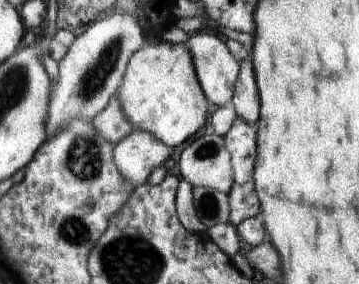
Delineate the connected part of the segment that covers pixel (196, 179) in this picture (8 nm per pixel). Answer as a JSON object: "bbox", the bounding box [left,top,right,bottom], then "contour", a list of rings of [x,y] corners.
{"bbox":[179,134,233,193],"contour":[[[201,134],[182,151],[179,161],[181,175],[184,180],[193,186],[206,186],[222,193],[229,192],[233,184],[233,167],[225,141],[218,134]]]}

